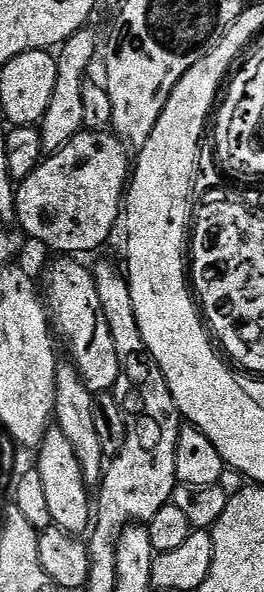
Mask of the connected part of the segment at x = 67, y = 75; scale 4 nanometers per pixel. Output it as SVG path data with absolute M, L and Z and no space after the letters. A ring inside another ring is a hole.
M90 25L82 27L71 39L61 44L57 52L56 90L52 93L48 113L44 113L40 124L43 152L53 153L60 150L64 145L68 145L68 141L72 141L72 137L76 137L78 132L83 130L84 85L88 82L86 70L89 69L90 62L98 51L98 35L92 28L93 26Z

